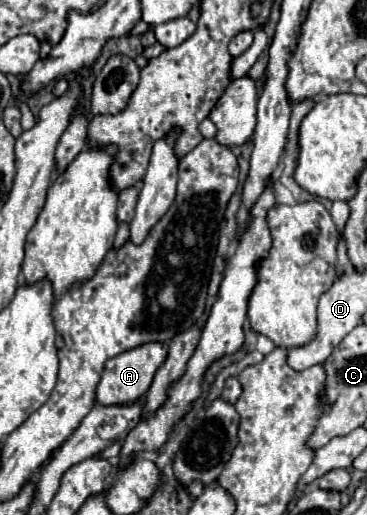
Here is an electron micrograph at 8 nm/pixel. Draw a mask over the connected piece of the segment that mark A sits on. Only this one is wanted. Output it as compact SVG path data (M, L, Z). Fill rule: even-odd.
M150 342L150 344L138 346L136 350L128 350L124 354L118 354L118 356L110 358L104 366L102 380L96 388L96 402L104 404L104 406L126 406L126 404L138 402L138 398L148 392L148 388L154 380L154 374L162 366L166 356L168 356L166 344Z

